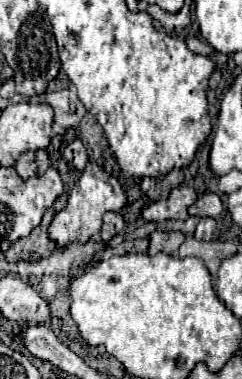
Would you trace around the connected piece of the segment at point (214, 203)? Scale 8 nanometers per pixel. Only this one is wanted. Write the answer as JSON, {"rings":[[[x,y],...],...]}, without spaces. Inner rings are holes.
{"rings":[[[206,193],[206,195],[202,195],[190,209],[188,209],[188,213],[190,215],[196,215],[196,217],[218,217],[220,213],[222,213],[222,199],[220,199],[220,195],[216,195],[216,193]]]}

